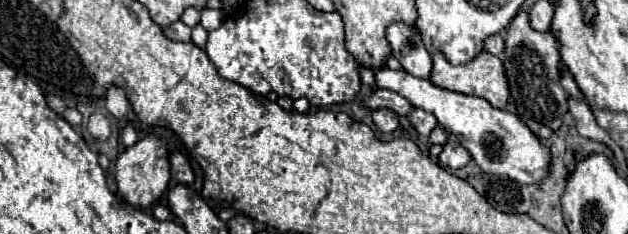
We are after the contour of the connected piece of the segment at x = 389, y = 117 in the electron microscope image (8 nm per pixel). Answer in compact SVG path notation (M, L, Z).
M376 110L376 112L372 112L372 118L374 118L376 128L384 134L390 134L400 126L398 114L394 114L392 110Z

